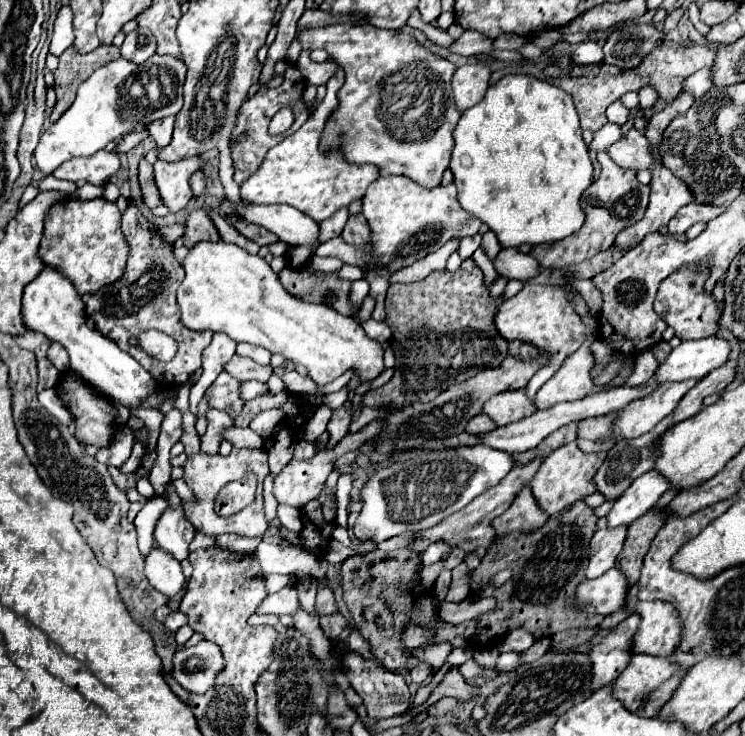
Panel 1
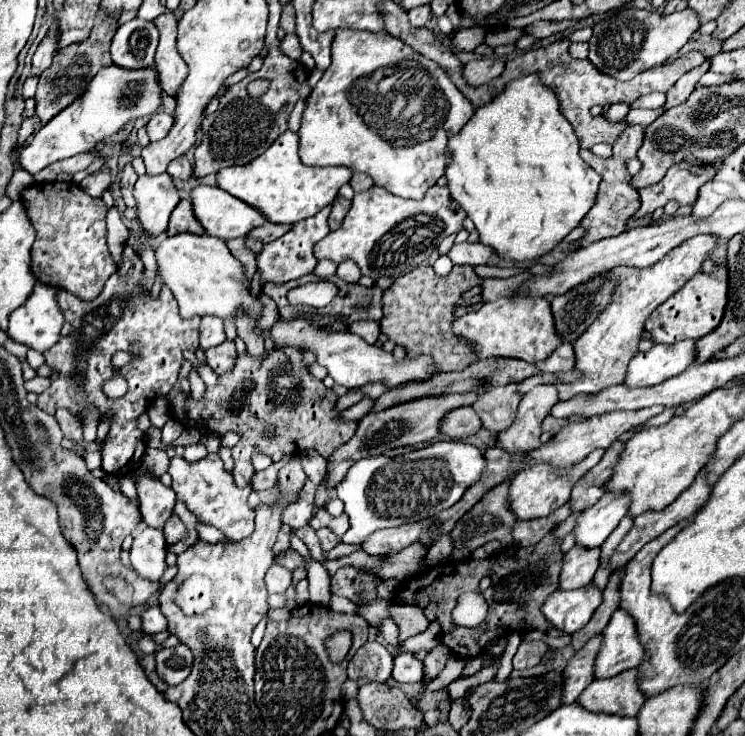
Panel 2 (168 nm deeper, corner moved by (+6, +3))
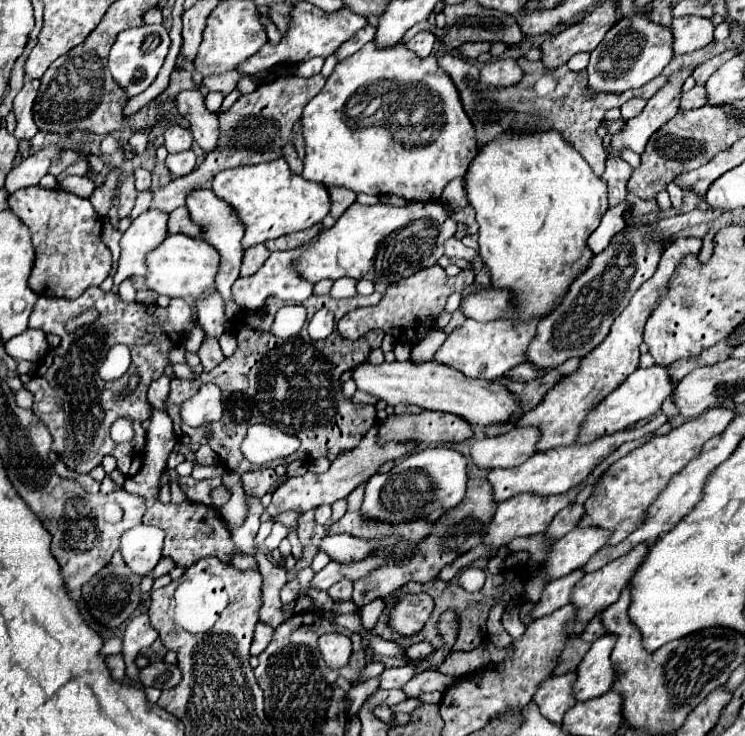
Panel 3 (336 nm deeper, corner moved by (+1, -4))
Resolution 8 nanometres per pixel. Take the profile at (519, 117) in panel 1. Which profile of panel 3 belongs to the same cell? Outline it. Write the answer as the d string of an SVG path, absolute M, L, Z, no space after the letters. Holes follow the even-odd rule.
M505 131L501 135L497 135L493 141L485 143L477 155L473 157L473 161L469 163L469 169L463 177L463 187L469 199L469 205L475 209L477 213L477 223L479 223L479 253L483 263L489 267L491 271L491 283L493 287L509 287L515 293L515 305L521 309L521 315L515 319L531 319L531 317L543 317L545 311L553 309L553 303L557 303L557 299L561 299L561 295L565 295L565 291L569 289L569 285L575 281L575 277L587 269L589 259L593 257L591 249L587 247L587 237L599 227L601 217L607 211L607 183L593 175L591 167L585 163L585 159L575 151L575 147L571 147L563 135L559 135L557 131L535 131L535 133L515 133L515 131Z

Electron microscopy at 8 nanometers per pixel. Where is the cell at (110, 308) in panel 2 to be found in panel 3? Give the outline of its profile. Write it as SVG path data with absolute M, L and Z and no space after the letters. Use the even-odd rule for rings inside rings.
M89 287L79 299L69 301L69 299L59 299L59 297L39 297L35 303L35 309L31 313L29 319L29 327L37 327L37 329L45 329L49 333L57 333L61 337L61 345L59 349L51 351L51 365L47 365L47 357L41 361L41 365L37 367L33 379L25 385L33 395L35 395L35 403L33 403L33 411L37 413L37 417L47 425L47 429L53 435L53 451L77 473L89 473L93 467L97 467L101 463L101 459L105 455L113 455L117 459L117 469L125 475L125 477L133 477L143 463L145 457L145 429L143 429L143 421L147 421L153 413L151 403L147 401L147 387L151 381L159 379L165 371L165 367L171 365L169 361L169 353L171 349L183 341L183 337L189 333L189 329L193 329L197 325L197 319L193 317L191 307L183 301L183 299L171 299L167 307L159 307L159 305L145 305L145 303L125 303L117 293L107 291L103 293L99 287ZM87 309L97 309L99 317L91 323L91 325L83 325L79 327L75 333L69 333L65 327L71 319L75 319L77 315L81 315ZM115 343L125 343L131 349L131 367L129 371L113 381L103 381L99 377L99 367L107 355L107 351L111 349L111 345ZM131 375L139 375L139 383L135 387L135 391L125 393ZM117 417L131 417L135 421L135 437L129 443L115 443L109 437L109 427L113 425L113 421Z

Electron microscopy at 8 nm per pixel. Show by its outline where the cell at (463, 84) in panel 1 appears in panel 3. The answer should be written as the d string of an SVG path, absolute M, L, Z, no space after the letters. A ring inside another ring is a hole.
M497 59L489 61L481 69L481 83L491 87L509 87L519 83L523 71L515 59Z

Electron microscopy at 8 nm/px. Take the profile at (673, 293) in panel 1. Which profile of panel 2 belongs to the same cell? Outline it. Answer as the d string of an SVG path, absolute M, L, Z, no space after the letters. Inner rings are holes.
M720 262L716 264L716 270L712 274L698 272L696 276L692 276L674 296L670 296L650 314L644 328L654 344L674 344L686 338L698 340L710 334L720 324L726 304L728 304L728 266L726 262Z

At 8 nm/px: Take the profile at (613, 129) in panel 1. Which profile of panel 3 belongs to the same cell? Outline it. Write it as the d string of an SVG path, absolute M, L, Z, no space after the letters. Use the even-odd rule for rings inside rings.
M631 99L627 101L623 107L621 107L621 113L623 113L623 119L631 119L631 117L637 117L641 113L641 109L645 107L645 99Z

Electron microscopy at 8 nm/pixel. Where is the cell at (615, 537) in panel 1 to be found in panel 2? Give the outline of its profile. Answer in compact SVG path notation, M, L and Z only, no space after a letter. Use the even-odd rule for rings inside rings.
M574 546L568 554L564 554L564 564L560 572L560 590L574 590L584 584L590 584L600 560L600 548L578 548Z

